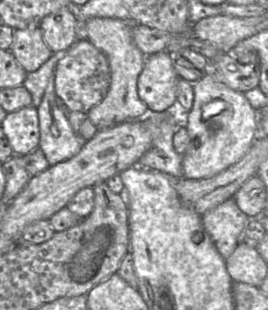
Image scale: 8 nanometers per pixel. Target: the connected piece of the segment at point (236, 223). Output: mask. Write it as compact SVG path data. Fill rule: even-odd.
M233 197L201 217L206 232L225 260L244 242L244 233L251 221L251 218L239 209Z

